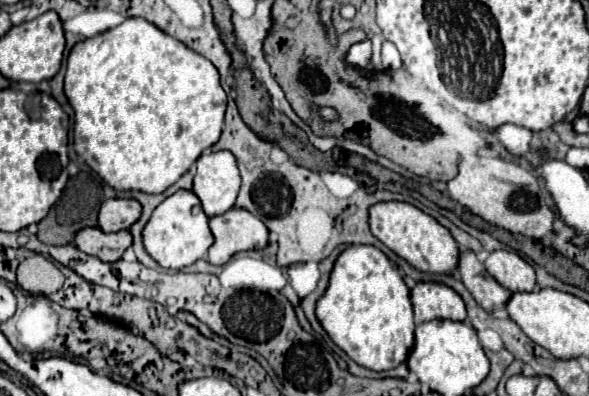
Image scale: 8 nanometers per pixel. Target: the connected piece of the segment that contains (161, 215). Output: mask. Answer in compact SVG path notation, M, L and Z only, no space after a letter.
M180 189L174 195L166 197L154 209L142 231L142 245L146 253L166 269L182 269L186 265L192 265L194 261L202 259L208 247L214 243L214 237L208 227L208 217L202 209L198 213L192 213L194 205L200 205L200 199L192 191Z

